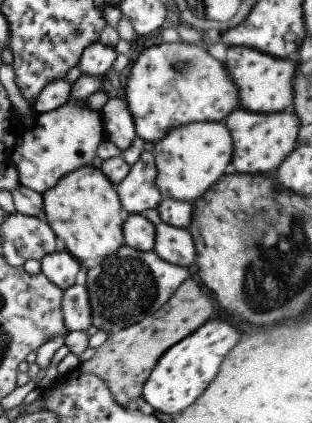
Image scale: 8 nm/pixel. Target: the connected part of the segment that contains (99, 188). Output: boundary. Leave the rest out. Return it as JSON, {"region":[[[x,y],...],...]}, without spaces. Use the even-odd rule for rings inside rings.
{"region":[[[92,165],[79,167],[63,175],[50,189],[42,194],[43,211],[41,218],[64,241],[66,251],[82,264],[96,264],[122,245],[122,209],[118,195],[111,181]],[[86,259],[90,259],[86,263]]]}

